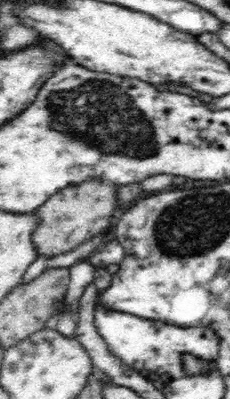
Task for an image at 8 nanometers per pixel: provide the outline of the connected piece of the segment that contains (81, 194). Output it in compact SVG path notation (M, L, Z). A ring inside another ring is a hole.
M87 179L79 185L65 187L52 195L40 208L34 211L38 217L37 227L32 233L32 244L38 255L55 257L73 251L81 243L110 229L109 219L119 205L116 195L117 185L100 179Z

